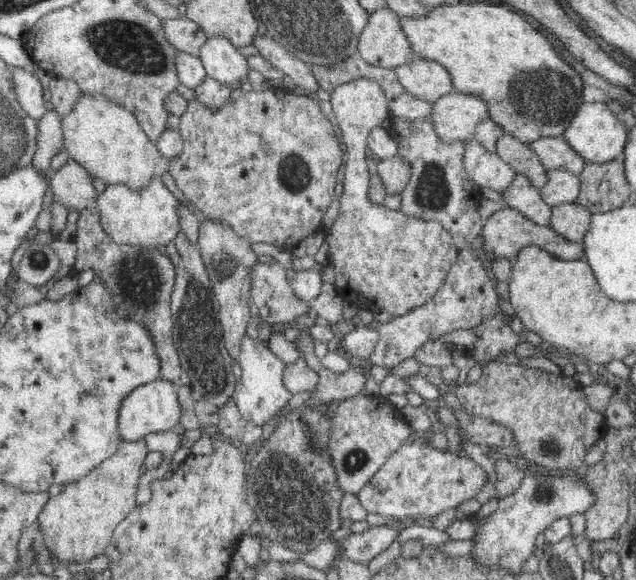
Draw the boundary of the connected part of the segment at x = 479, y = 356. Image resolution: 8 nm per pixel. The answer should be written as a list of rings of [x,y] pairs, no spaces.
[[[497,312],[496,316],[488,318],[480,326],[471,328],[478,340],[469,354],[473,354],[476,362],[496,361],[500,356],[506,356],[520,344],[520,336],[511,328],[507,316]]]

